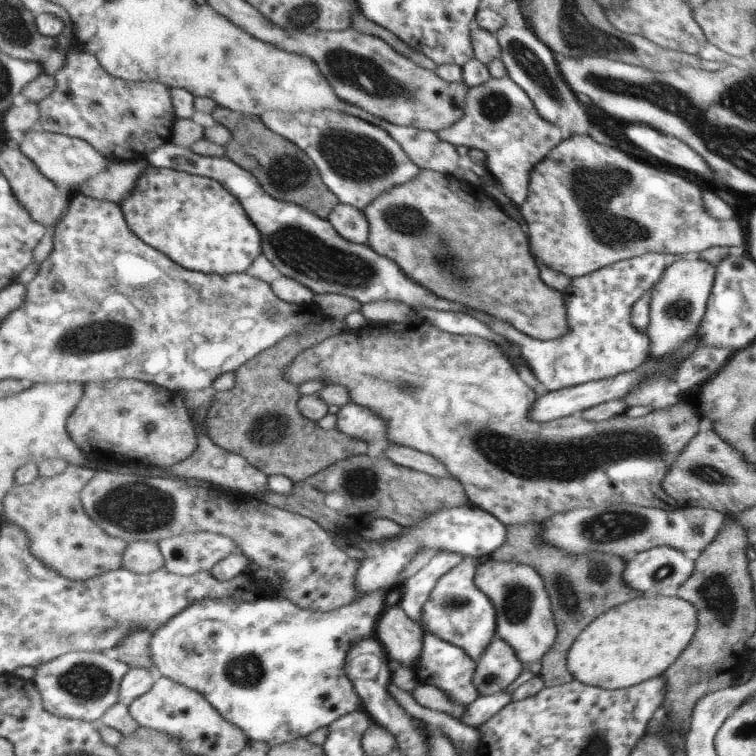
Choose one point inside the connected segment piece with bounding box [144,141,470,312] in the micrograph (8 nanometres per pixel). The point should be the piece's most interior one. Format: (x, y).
(303, 246)

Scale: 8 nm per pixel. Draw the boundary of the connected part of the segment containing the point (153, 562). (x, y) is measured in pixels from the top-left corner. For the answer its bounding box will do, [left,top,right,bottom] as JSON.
[124,541,166,575]

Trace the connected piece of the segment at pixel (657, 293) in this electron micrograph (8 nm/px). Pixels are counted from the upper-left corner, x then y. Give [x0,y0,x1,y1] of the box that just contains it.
[645,258,715,359]

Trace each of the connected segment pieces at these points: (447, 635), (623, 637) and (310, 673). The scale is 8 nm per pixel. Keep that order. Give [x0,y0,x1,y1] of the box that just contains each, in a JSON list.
[[421,557,497,664],[569,596,697,689],[151,591,386,748]]

